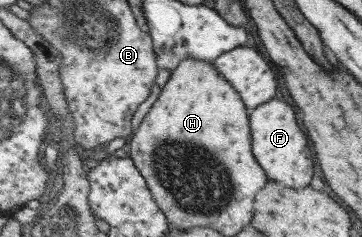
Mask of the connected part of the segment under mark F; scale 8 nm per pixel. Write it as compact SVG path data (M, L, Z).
M271 99L269 103L253 110L253 137L257 137L257 141L253 141L253 149L257 149L257 157L261 157L261 167L269 179L293 189L309 185L313 179L315 153L309 147L309 141L305 139L291 105L279 99Z

